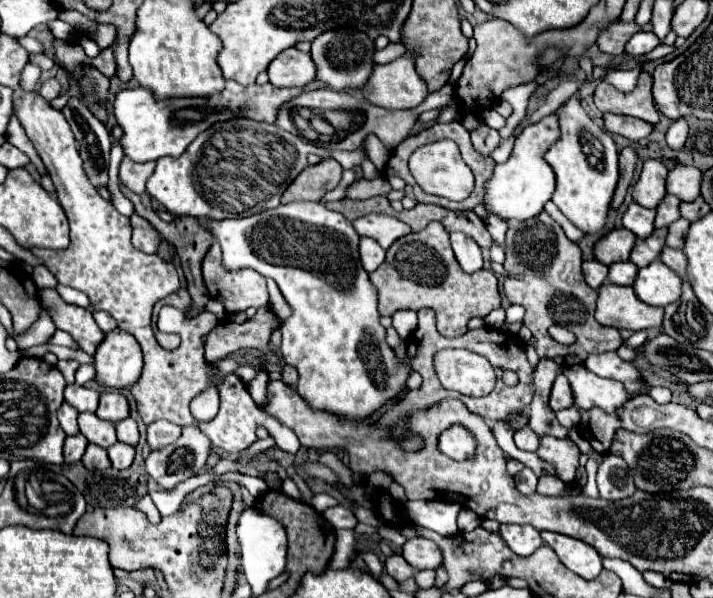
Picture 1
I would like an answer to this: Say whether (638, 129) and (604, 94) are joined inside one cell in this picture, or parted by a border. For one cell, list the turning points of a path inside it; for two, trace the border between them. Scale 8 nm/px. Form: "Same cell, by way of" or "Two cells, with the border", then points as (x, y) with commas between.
Two cells, with the border (604, 114), (606, 112), (609, 112), (616, 113), (619, 115), (628, 115), (631, 117), (643, 119), (643, 121), (646, 121), (647, 123), (654, 124)

